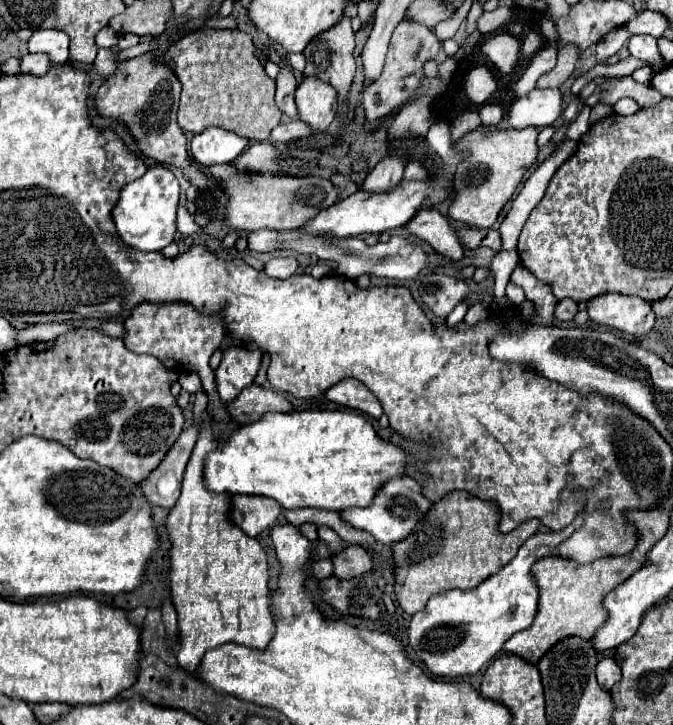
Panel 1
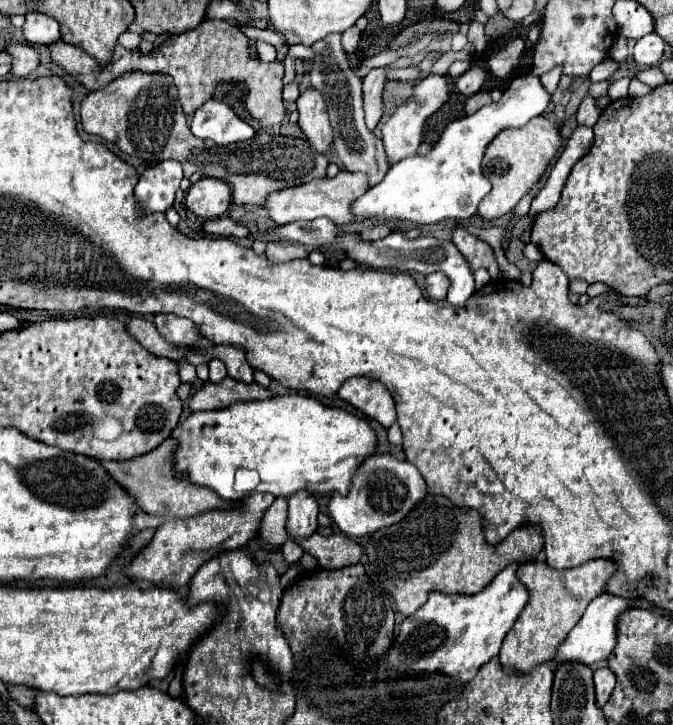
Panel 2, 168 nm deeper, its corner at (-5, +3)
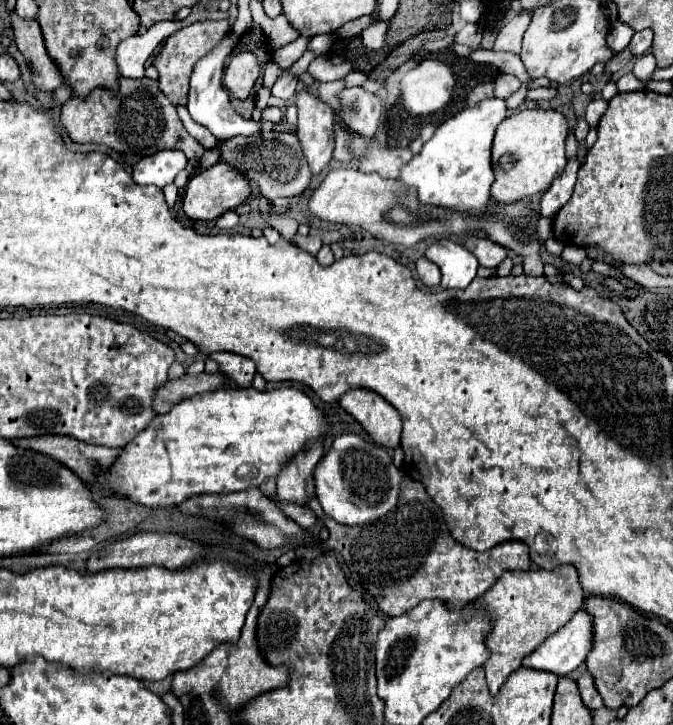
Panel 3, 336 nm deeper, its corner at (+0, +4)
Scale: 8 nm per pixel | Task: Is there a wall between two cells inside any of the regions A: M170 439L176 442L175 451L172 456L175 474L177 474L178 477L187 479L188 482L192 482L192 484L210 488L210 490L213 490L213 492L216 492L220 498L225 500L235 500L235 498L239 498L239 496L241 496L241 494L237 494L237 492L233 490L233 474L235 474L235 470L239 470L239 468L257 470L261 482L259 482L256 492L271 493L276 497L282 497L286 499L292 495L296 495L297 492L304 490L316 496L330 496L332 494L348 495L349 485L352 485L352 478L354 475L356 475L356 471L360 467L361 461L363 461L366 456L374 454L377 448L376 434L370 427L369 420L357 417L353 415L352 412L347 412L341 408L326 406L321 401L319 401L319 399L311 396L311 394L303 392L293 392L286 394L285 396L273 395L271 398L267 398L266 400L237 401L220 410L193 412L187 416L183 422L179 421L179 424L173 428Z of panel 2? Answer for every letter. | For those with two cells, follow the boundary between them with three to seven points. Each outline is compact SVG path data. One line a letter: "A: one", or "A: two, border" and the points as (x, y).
A: one

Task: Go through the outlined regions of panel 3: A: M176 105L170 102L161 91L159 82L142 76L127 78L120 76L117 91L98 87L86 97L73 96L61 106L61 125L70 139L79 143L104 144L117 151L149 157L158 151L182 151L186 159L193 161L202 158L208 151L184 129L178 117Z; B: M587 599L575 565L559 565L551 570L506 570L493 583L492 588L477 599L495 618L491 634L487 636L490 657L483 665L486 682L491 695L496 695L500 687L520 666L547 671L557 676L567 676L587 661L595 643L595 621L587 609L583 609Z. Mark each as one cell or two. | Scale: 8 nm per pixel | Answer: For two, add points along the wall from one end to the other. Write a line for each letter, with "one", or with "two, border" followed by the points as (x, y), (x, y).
A: one
B: two, border (582, 608), (564, 626), (551, 634), (528, 654), (522, 660), (522, 665)

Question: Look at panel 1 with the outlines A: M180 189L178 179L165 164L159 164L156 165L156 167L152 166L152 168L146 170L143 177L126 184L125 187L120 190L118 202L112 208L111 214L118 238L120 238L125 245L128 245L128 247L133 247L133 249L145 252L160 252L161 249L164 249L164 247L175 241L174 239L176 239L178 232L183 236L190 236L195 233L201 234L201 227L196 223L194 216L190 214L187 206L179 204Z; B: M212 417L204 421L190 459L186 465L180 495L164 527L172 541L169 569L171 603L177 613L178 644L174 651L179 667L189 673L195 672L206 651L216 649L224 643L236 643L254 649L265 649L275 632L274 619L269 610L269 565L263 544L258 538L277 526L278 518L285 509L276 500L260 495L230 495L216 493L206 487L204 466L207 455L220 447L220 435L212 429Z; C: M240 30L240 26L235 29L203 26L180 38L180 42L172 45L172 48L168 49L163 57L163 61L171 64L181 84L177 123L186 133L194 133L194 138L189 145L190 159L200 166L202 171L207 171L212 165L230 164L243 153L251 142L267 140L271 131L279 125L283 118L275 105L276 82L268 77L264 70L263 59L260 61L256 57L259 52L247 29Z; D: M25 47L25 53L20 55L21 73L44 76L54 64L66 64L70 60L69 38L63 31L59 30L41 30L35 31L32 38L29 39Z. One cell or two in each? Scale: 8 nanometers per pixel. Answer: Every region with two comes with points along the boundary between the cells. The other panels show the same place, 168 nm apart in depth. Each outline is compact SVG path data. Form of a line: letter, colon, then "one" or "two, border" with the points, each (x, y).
A: two, border (179, 204), (176, 213), (176, 226), (179, 231)
B: two, border (232, 495), (230, 516), (233, 522), (243, 532), (257, 538)
C: two, border (194, 135), (208, 126), (216, 126), (232, 130), (245, 138), (249, 143)
D: two, border (25, 53), (42, 52), (53, 65)

